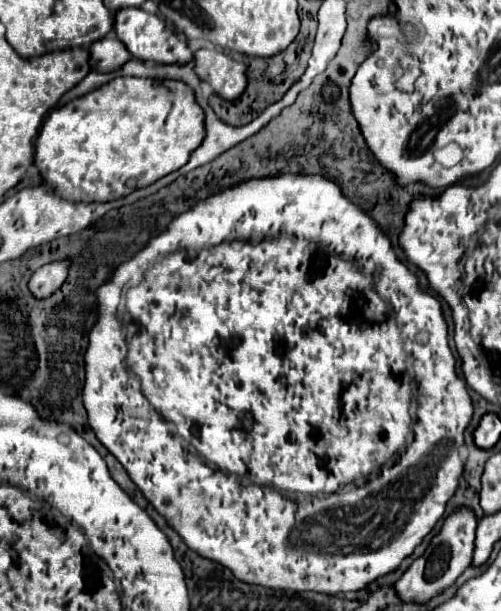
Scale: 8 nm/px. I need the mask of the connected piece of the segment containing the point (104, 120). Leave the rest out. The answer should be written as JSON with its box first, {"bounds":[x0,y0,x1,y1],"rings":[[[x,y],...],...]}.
{"bounds":[35,76,205,202],"rings":[[[119,76],[49,112],[39,138],[35,140],[35,166],[41,170],[45,184],[51,184],[61,198],[109,202],[179,170],[189,162],[191,152],[197,150],[203,140],[205,114],[189,84],[181,80]]]}

